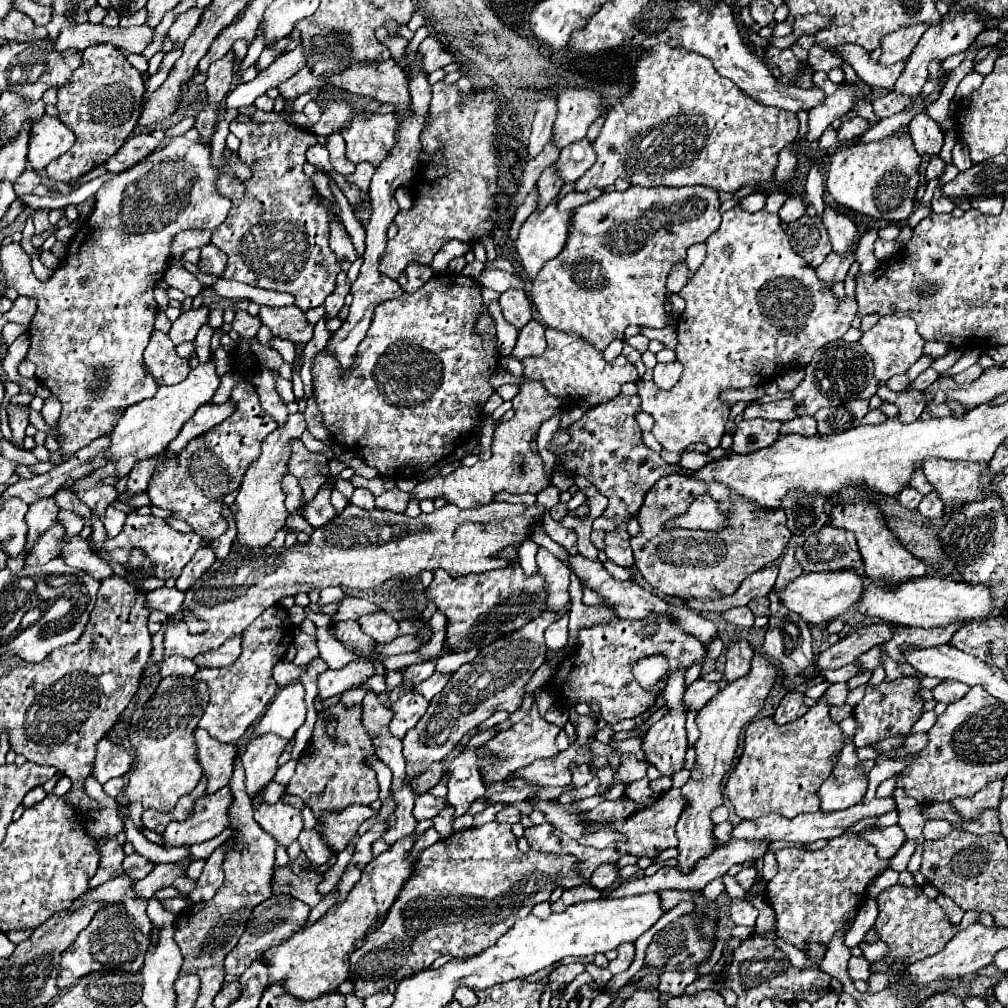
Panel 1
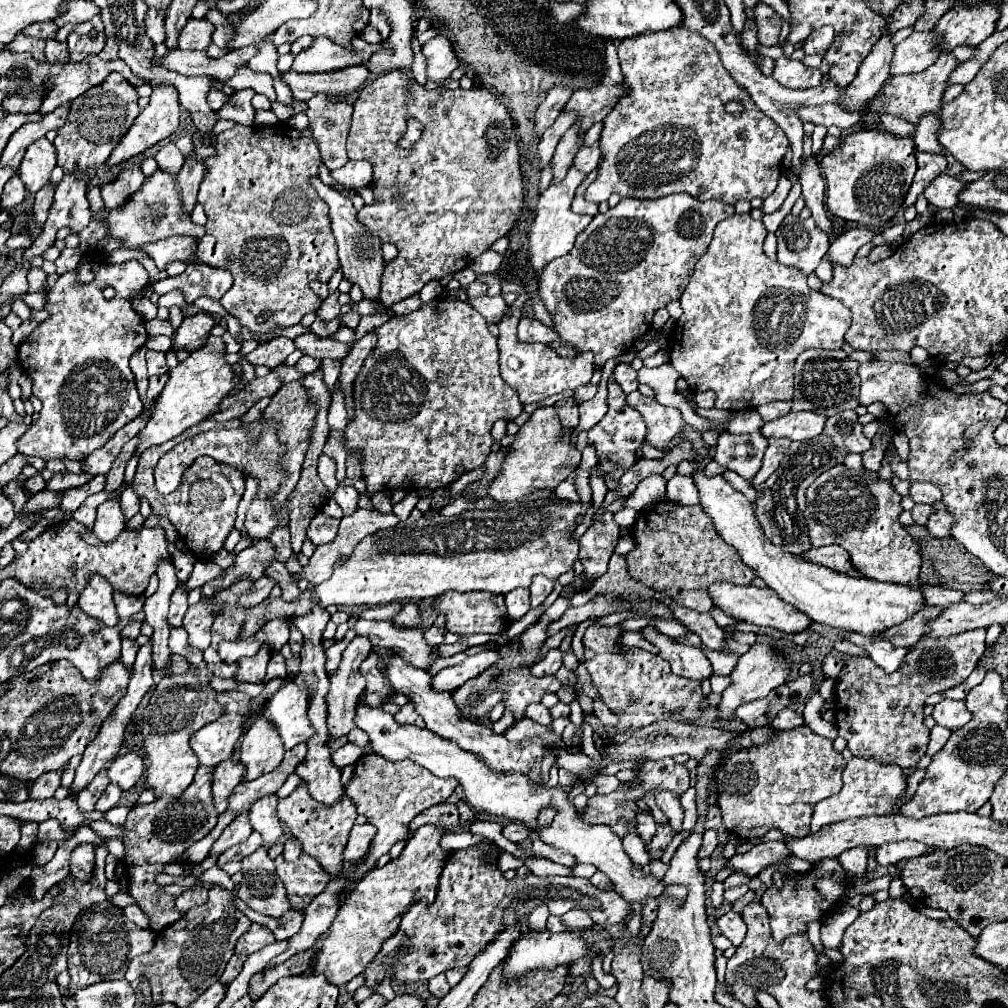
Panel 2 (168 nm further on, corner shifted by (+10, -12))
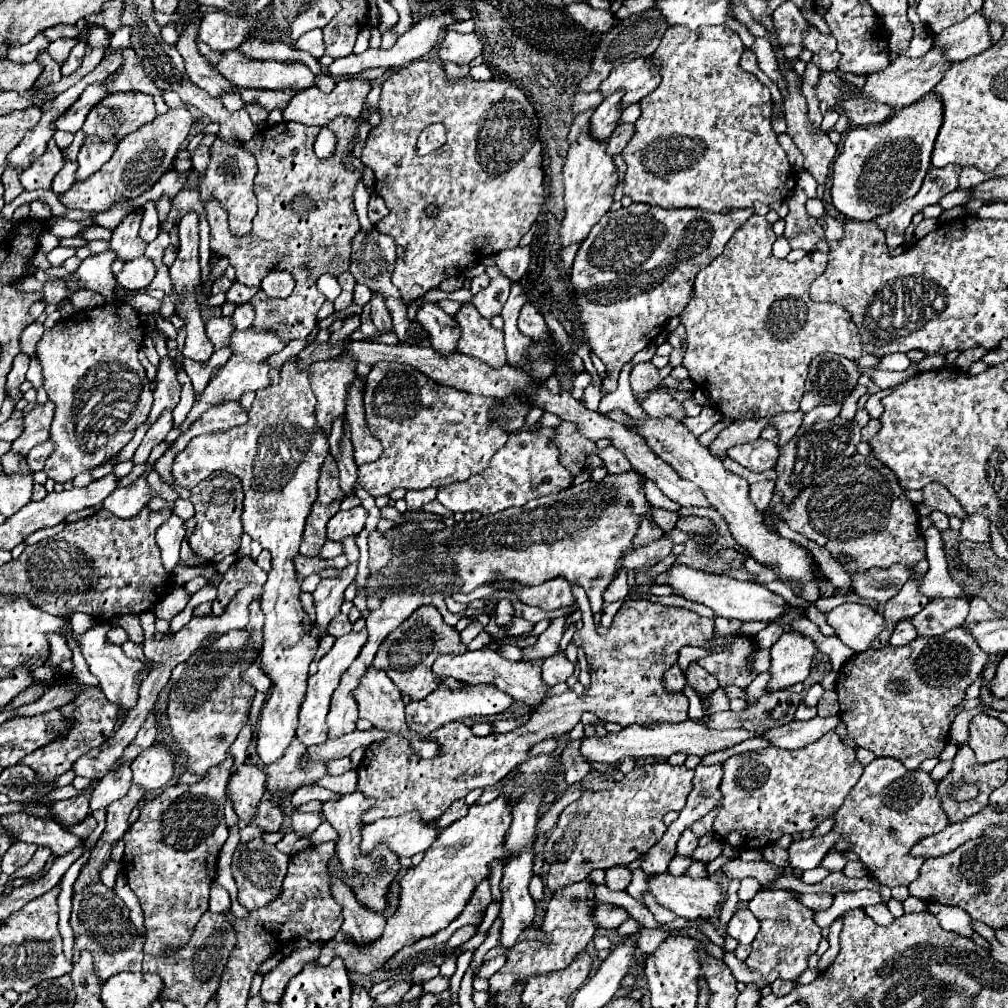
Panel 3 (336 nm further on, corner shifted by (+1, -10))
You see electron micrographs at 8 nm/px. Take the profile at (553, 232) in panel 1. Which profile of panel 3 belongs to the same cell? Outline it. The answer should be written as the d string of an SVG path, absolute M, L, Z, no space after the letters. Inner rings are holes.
M590 124L580 132L580 136L570 144L568 158L564 164L564 202L566 202L566 216L560 228L562 246L582 242L594 224L610 210L614 202L614 188L618 184L618 172L612 162L612 156L606 154L606 142L600 142L592 136Z

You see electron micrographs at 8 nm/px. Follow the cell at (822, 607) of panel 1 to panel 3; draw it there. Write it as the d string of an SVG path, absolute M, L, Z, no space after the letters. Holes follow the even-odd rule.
M674 564L666 572L670 576L668 586L674 590L674 594L684 596L686 600L692 600L696 604L704 604L704 606L712 608L716 616L738 618L742 622L748 622L748 620L774 622L776 618L786 614L784 598L776 596L774 592L770 592L762 584L740 582L740 580L732 580L732 578L720 576L720 574L708 574L708 572L702 572L702 570L696 570L696 568L688 568L684 564Z

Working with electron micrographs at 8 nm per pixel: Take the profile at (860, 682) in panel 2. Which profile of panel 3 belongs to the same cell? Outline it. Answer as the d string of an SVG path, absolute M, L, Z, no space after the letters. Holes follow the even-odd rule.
M964 628L948 630L948 632L940 634L940 636L920 636L920 638L912 640L912 644L906 644L906 646L900 646L900 648L888 646L888 648L882 648L882 650L866 650L866 652L854 654L854 656L842 666L842 670L838 672L838 680L836 680L836 692L838 692L838 698L840 698L840 716L842 716L842 720L846 722L848 734L856 740L856 744L858 744L860 748L872 750L876 756L892 756L892 758L900 760L908 770L916 770L916 768L918 768L924 760L928 760L928 758L938 758L940 752L944 750L944 746L948 744L948 730L950 730L950 724L954 722L956 714L960 712L958 706L960 706L960 704L964 702L964 698L966 698L966 688L980 676L986 658L988 658L988 654L984 654L984 652L980 650L980 646L972 640L972 636L968 636L968 632L964 632Z

